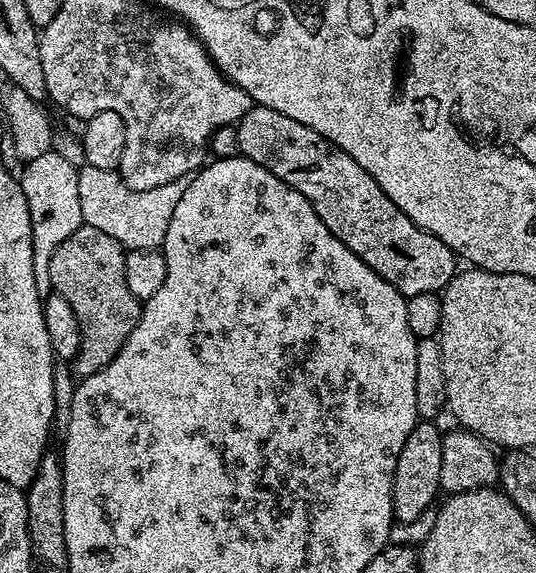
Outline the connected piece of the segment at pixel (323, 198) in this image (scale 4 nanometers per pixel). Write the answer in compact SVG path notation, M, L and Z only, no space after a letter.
M254 106L235 127L238 153L271 170L271 174L287 182L287 186L299 190L299 194L311 202L323 226L327 226L327 230L331 230L331 234L335 234L343 246L363 258L363 262L367 262L367 266L371 266L379 278L391 282L391 286L395 286L395 290L399 290L402 296L408 298L415 294L440 293L449 285L451 278L457 275L459 260L454 252L439 238L435 238L435 234L411 222L411 218L407 218L407 214L403 214L403 210L399 210L399 206L395 206L395 202L383 194L379 182L375 182L375 178L371 178L371 174L367 174L367 170L355 162L355 158L339 150L331 141L323 138L323 134L311 130L311 126L303 126L303 122L295 122L295 118L287 118L287 114L279 114L279 110L260 106Z

